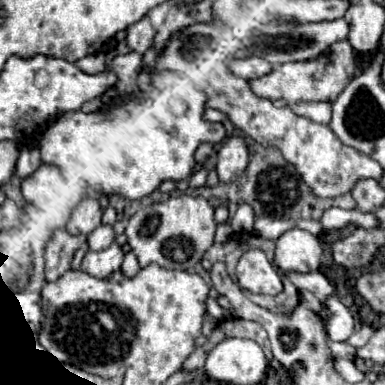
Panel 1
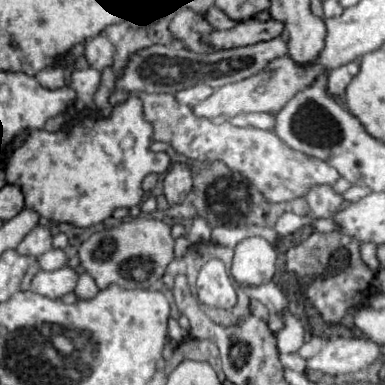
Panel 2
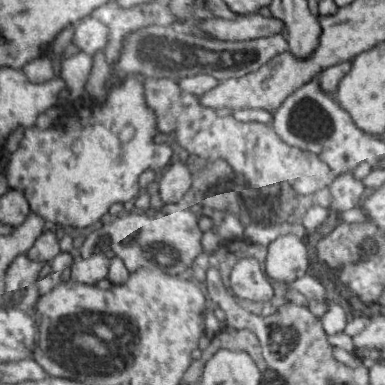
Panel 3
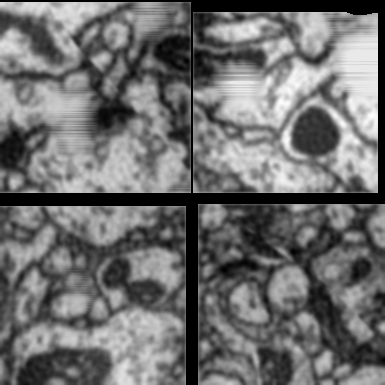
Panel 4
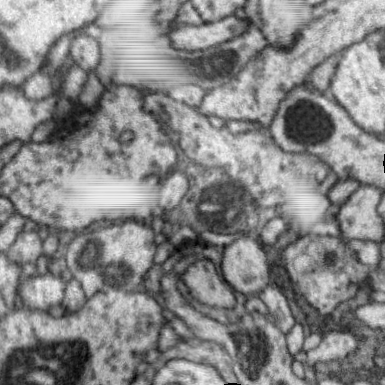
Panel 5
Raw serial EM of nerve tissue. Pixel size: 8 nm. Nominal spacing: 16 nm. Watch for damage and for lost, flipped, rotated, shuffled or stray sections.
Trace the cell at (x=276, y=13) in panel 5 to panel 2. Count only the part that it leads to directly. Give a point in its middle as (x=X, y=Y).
(x=307, y=35)

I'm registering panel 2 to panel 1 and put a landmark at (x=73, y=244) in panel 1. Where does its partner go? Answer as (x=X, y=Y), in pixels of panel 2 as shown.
(x=23, y=263)

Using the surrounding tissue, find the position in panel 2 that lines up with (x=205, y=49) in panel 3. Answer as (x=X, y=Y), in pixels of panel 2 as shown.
(x=202, y=61)

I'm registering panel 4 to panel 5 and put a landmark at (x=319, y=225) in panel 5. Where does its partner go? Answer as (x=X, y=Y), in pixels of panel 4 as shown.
(x=351, y=234)

